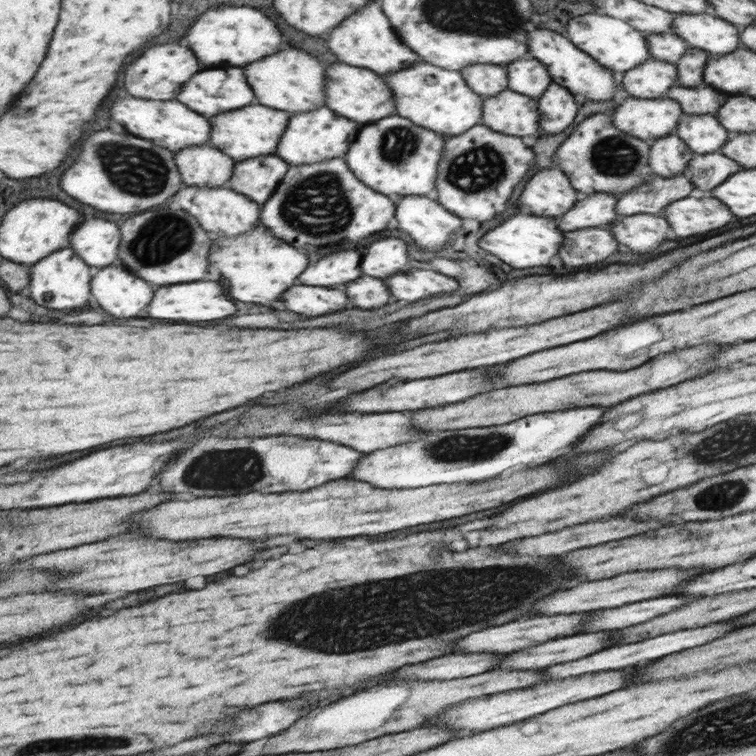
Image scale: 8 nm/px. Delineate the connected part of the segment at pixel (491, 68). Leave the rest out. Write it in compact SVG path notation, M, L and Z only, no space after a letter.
M471 64L460 72L469 87L480 96L494 96L509 86L509 75L502 65Z

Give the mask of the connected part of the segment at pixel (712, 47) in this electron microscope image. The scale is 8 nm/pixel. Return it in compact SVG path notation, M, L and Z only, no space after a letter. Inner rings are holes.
M712 12L702 15L676 15L674 14L674 30L680 38L683 38L690 47L700 48L712 55L731 54L742 45L741 29L730 24L721 17L716 17Z

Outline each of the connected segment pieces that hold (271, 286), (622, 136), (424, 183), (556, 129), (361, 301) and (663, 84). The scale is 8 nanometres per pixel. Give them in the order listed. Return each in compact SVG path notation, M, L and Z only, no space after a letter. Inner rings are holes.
M259 223L253 230L240 236L215 237L214 248L209 251L209 259L216 268L216 274L228 280L228 292L236 300L268 306L270 302L282 300L282 294L290 286L294 286L296 278L306 270L306 254L272 236L273 232Z
M589 116L580 122L554 153L553 162L582 194L607 192L617 196L647 182L655 172L650 168L651 145L630 136L612 124L611 116Z
M388 116L386 120L378 120L378 124L364 126L362 136L358 136L356 144L351 144L343 159L348 162L353 172L376 192L392 198L410 194L436 198L436 172L444 148L444 138L446 137L442 134L412 124L407 118Z
M551 83L545 94L538 99L541 105L541 125L546 134L561 134L578 114L578 104L564 85Z
M362 276L354 282L348 282L344 286L344 292L350 292L350 300L354 300L354 306L372 310L382 308L390 300L390 290L382 280Z
M653 57L622 76L626 92L636 98L667 98L667 90L679 84L680 79L674 64Z

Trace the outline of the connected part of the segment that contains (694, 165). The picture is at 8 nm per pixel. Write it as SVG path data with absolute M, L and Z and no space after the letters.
M720 152L711 154L693 153L693 159L683 175L689 177L694 186L706 192L712 192L718 184L722 184L729 176L739 172L741 167L735 160Z

